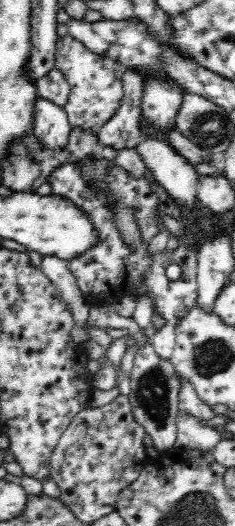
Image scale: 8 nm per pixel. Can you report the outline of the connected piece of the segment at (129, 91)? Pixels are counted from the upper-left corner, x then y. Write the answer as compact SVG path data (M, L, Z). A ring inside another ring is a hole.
M127 70L122 79L124 90L122 103L114 117L97 131L102 147L109 146L116 151L125 147L137 148L144 141L139 132L139 121L144 101L145 78Z

